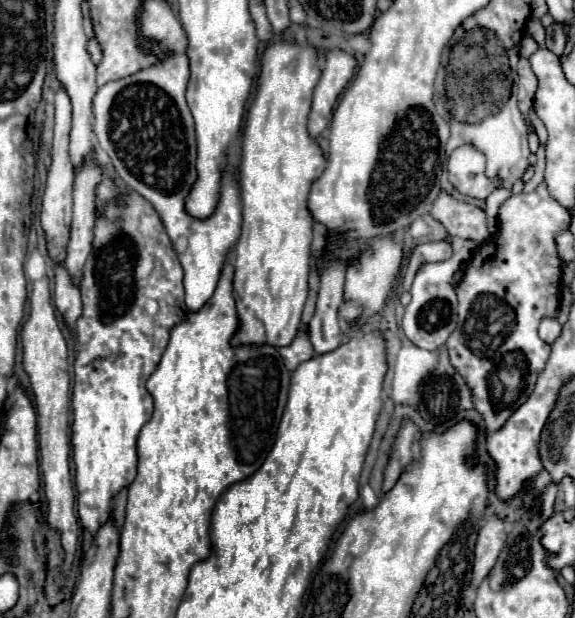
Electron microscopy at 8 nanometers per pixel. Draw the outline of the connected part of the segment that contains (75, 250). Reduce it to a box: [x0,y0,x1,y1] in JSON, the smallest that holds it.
[66,162,102,288]

